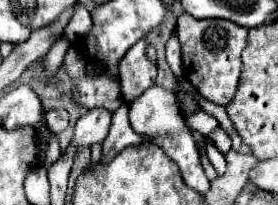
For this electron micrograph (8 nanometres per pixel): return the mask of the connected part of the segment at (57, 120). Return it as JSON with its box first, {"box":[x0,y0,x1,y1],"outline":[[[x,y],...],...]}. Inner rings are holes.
{"box":[46,111,68,133],"outline":[[[46,111],[46,121],[54,133],[62,133],[68,127],[68,113],[66,111]]]}

